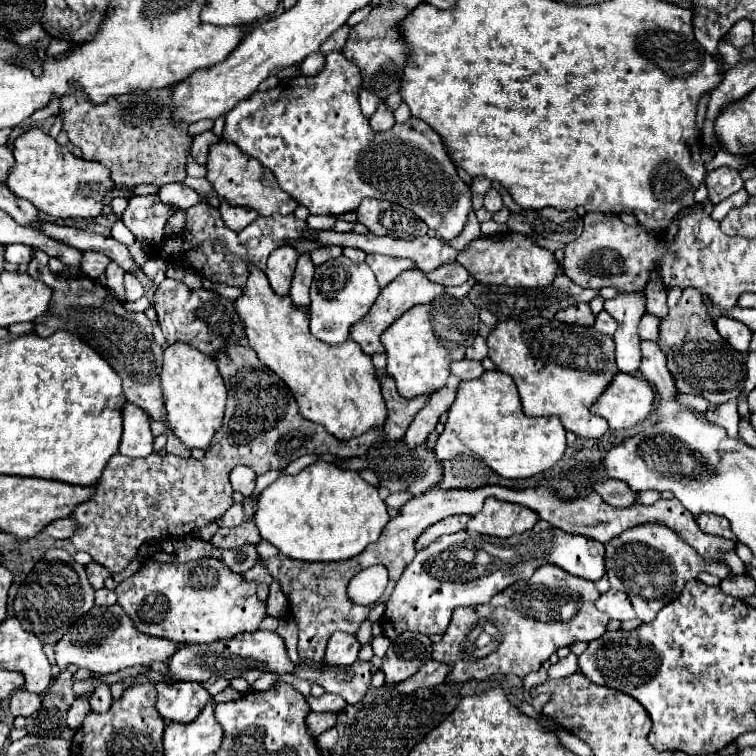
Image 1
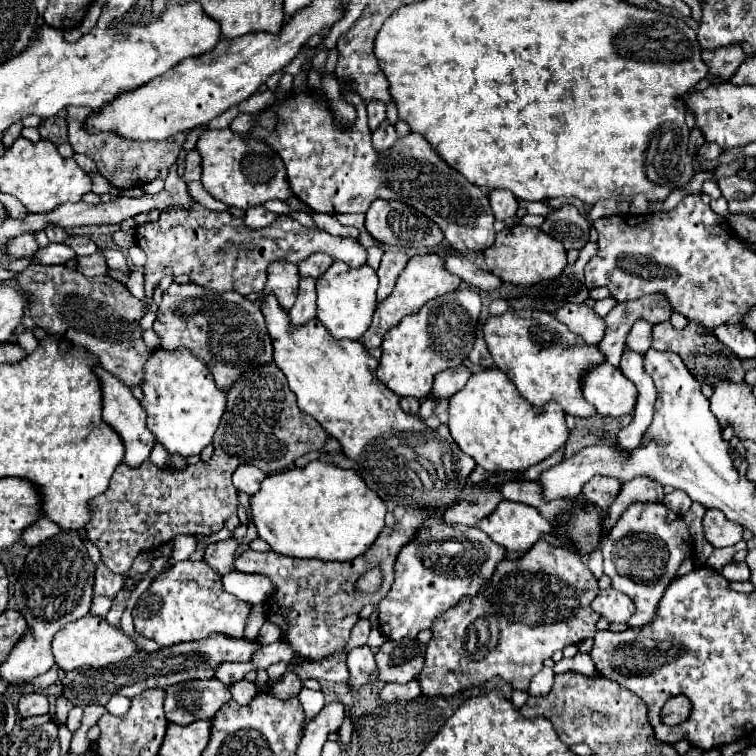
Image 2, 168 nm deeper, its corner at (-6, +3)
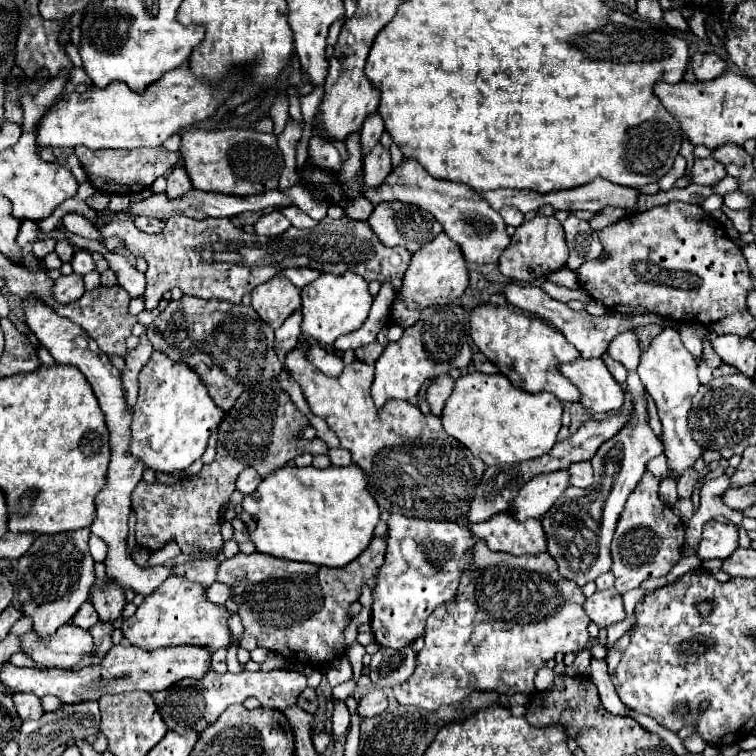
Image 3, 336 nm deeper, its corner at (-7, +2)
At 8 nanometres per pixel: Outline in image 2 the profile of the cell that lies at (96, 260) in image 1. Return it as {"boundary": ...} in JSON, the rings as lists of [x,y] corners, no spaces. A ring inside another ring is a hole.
{"boundary":[[[98,248],[98,252],[90,254],[90,256],[80,256],[78,258],[78,272],[82,272],[84,276],[100,276],[100,274],[108,274],[108,266],[106,266],[106,258],[104,252]]]}

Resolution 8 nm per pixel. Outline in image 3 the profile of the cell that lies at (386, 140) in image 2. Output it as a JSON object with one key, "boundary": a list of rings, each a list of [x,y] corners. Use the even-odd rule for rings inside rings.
{"boundary":[[[379,143],[375,145],[375,149],[363,159],[363,177],[365,177],[365,185],[367,187],[379,187],[385,177],[391,173],[391,155],[389,149],[381,147]]]}

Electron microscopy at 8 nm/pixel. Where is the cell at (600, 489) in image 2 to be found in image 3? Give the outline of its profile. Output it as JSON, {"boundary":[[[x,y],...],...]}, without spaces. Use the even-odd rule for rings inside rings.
{"boundary":[[[575,463],[569,465],[569,483],[575,487],[589,487],[593,483],[591,463]]]}

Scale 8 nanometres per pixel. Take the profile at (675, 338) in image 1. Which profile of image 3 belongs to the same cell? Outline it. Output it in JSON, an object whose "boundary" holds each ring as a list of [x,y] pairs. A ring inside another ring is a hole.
{"boundary":[[[645,325],[645,327],[639,327],[639,329],[633,329],[633,333],[639,337],[639,347],[647,349],[651,339],[661,333],[661,327],[659,325]]]}

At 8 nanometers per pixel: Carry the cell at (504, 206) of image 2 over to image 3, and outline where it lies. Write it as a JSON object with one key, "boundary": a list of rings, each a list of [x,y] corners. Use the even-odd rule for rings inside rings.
{"boundary":[[[503,207],[499,213],[505,219],[505,223],[513,225],[513,227],[519,227],[525,221],[525,215],[519,209],[515,209],[515,207]]]}

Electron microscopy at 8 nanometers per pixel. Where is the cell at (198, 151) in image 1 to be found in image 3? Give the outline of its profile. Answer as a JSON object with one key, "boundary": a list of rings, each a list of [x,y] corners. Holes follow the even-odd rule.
{"boundary":[[[175,167],[167,175],[167,189],[165,189],[167,197],[181,197],[191,189],[193,189],[193,185],[191,185],[191,181],[189,181],[189,177],[187,177],[183,167]]]}

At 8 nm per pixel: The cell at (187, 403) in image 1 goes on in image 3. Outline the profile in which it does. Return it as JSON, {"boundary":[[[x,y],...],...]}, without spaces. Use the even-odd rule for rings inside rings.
{"boundary":[[[153,351],[149,361],[139,373],[139,397],[133,407],[131,443],[127,453],[139,459],[145,465],[145,469],[151,469],[155,473],[183,471],[203,455],[207,447],[207,439],[219,427],[221,419],[223,419],[223,411],[211,401],[207,387],[201,383],[201,379],[187,365],[173,363],[167,355]]]}

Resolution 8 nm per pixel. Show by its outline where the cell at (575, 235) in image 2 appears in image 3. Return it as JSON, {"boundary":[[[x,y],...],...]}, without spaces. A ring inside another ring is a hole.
{"boundary":[[[567,217],[563,223],[565,235],[567,235],[567,245],[569,245],[569,259],[567,265],[569,269],[577,271],[585,261],[597,259],[603,251],[597,231],[587,223],[577,217]]]}

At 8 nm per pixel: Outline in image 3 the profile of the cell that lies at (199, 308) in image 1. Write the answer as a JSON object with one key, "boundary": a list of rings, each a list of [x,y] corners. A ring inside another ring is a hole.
{"boundary":[[[185,295],[179,301],[171,301],[169,307],[159,313],[159,317],[147,327],[147,337],[155,351],[165,353],[171,361],[189,365],[205,383],[209,397],[225,413],[231,411],[231,405],[235,405],[237,397],[243,391],[251,389],[251,385],[257,385],[259,381],[265,381],[265,379],[279,377],[283,371],[283,363],[277,359],[277,353],[273,347],[275,337],[273,337],[271,327],[267,323],[263,323],[261,317],[251,307],[245,307],[243,303],[231,305],[231,303],[219,301],[219,299],[205,301],[205,299]]]}

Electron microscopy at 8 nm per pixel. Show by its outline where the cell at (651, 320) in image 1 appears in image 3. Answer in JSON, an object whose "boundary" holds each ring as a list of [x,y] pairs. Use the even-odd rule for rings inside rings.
{"boundary":[[[627,331],[627,333],[621,333],[619,337],[615,337],[615,341],[611,341],[611,345],[607,347],[607,355],[611,359],[619,361],[627,371],[635,371],[639,365],[639,355],[641,355],[635,333]]]}

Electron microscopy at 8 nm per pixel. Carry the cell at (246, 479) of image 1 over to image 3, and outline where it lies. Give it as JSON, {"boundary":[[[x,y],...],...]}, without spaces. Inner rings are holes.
{"boundary":[[[245,469],[239,479],[237,479],[237,491],[241,491],[243,495],[249,495],[257,489],[257,485],[261,483],[261,475],[255,471],[255,469]]]}

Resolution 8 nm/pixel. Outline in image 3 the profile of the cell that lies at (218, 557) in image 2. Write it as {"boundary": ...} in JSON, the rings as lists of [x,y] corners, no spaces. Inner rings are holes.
{"boundary":[[[217,559],[189,561],[189,563],[183,563],[183,565],[177,565],[173,569],[173,575],[179,575],[179,577],[185,577],[187,581],[195,581],[195,583],[199,583],[203,587],[209,587],[209,585],[215,583],[217,567],[219,567]]]}

